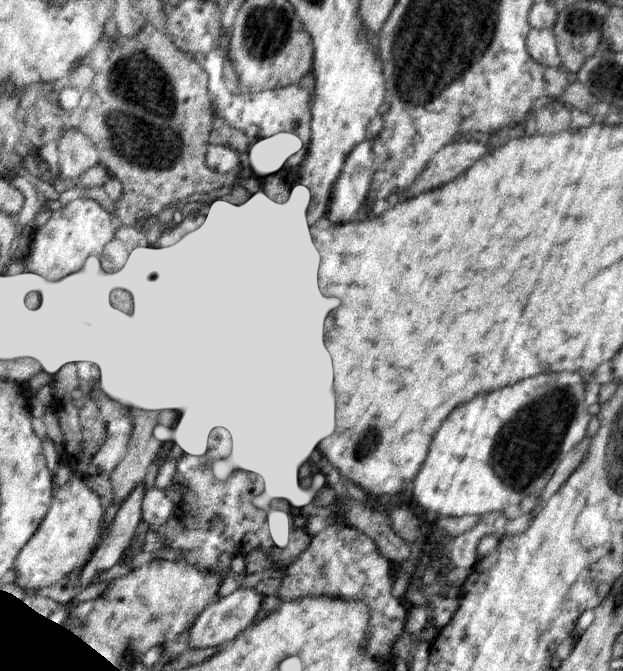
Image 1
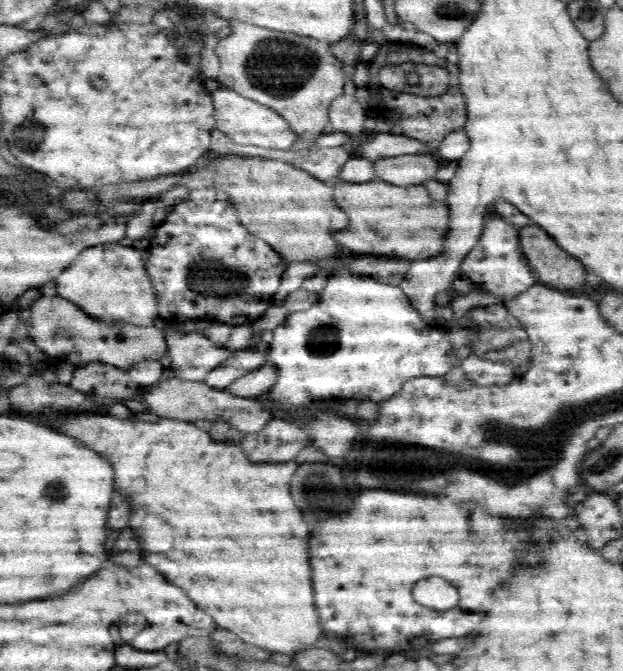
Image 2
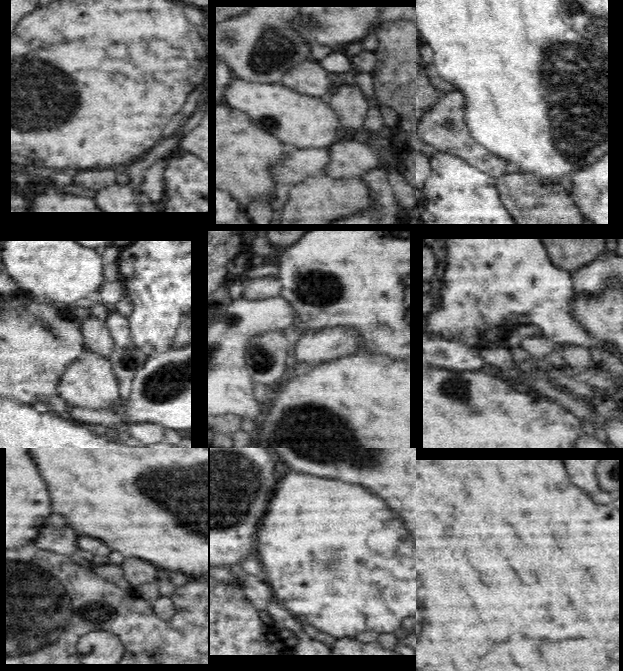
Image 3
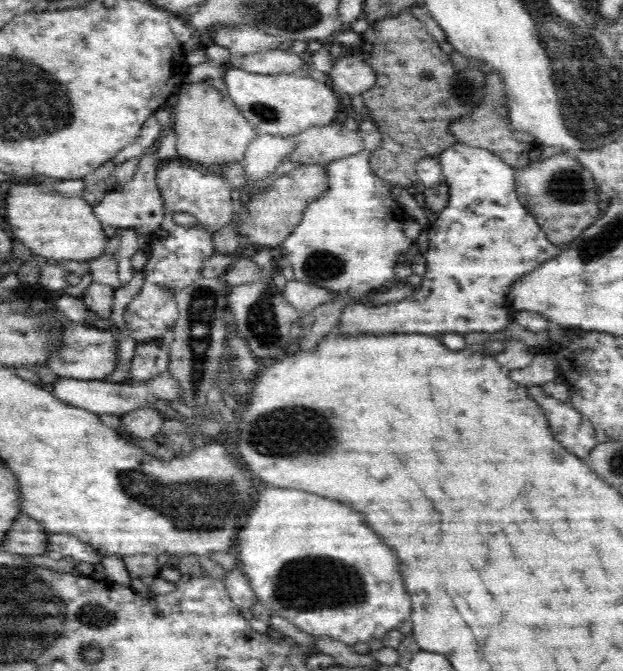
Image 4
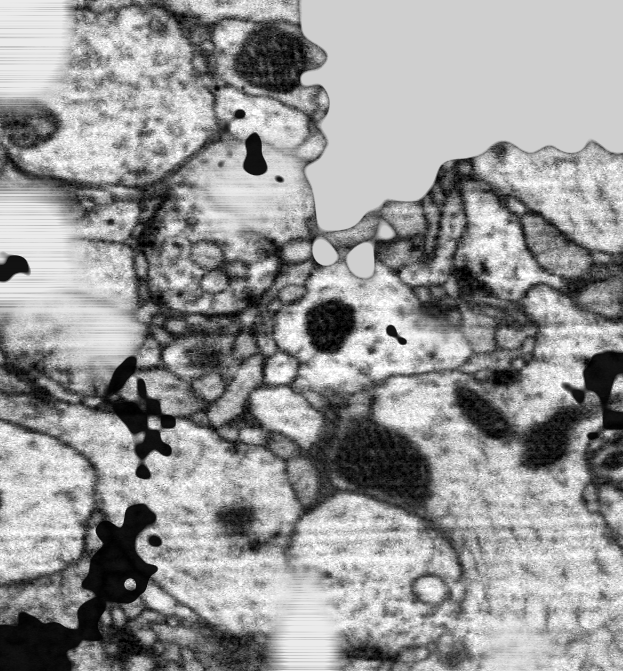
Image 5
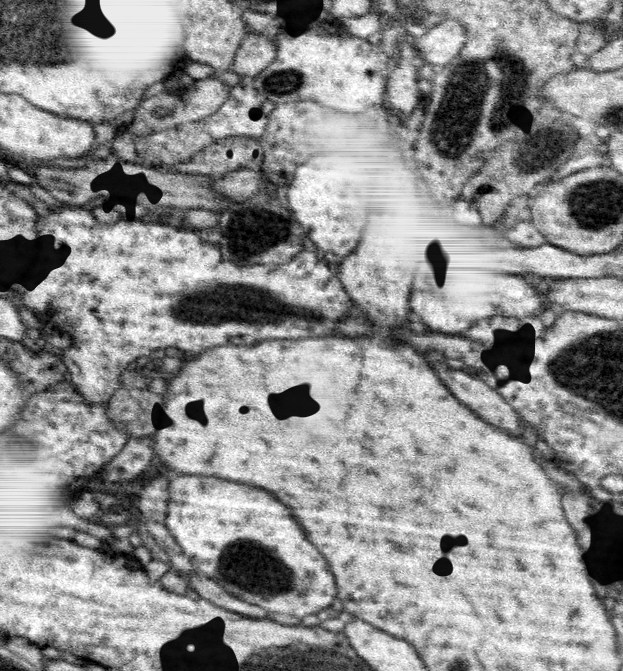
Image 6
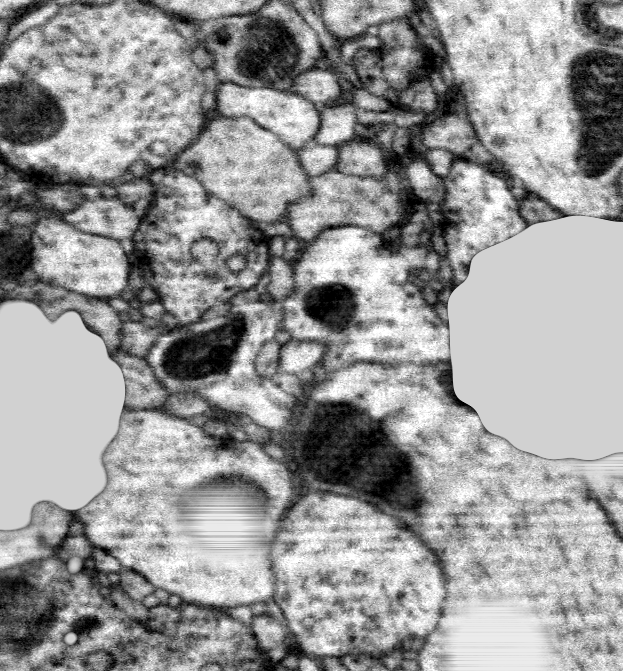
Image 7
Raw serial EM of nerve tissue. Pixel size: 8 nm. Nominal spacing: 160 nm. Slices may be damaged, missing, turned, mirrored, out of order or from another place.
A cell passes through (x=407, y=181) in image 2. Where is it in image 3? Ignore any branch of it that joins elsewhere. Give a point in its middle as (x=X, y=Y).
(x=347, y=157)

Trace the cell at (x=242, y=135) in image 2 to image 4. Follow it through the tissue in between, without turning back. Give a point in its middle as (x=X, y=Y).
(x=283, y=104)

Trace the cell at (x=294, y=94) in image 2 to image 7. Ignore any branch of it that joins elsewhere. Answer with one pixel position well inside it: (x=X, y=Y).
(x=267, y=48)

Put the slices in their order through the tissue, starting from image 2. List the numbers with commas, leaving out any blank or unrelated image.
2, 5, 7, 3, 4, 1, 6

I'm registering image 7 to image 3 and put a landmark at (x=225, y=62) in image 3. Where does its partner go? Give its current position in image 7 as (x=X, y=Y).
(x=217, y=56)

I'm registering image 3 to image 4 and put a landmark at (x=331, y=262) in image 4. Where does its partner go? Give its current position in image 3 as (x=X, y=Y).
(x=325, y=269)

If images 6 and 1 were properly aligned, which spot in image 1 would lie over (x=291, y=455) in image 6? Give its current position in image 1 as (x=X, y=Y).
(x=422, y=386)

